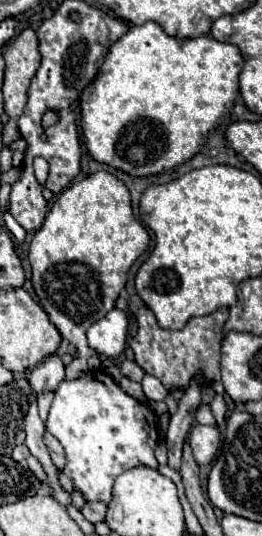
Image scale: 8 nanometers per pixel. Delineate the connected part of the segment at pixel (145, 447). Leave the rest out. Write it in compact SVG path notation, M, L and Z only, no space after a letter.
M103 370L61 382L55 390L45 428L63 444L67 454L65 474L85 500L101 500L107 504L119 474L141 464L149 468L159 466L153 456L157 444L155 412L147 404L125 394Z

